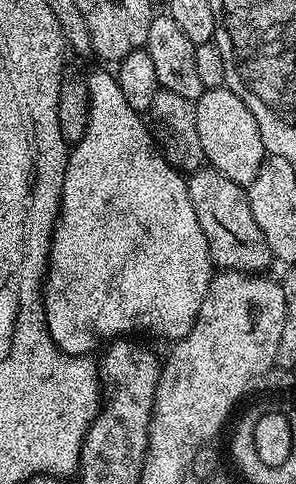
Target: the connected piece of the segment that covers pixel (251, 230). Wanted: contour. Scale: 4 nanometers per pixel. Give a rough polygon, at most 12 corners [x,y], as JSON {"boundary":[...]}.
{"boundary":[[208,166],[187,183],[214,265],[274,259],[248,191]]}

